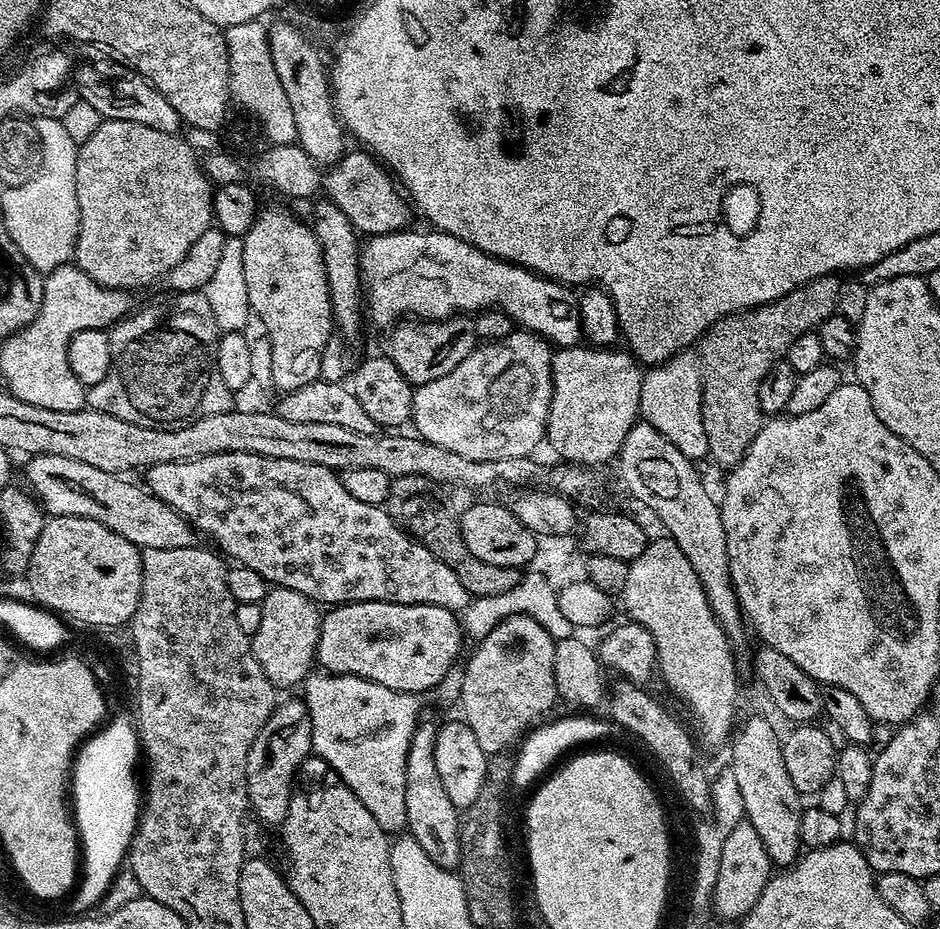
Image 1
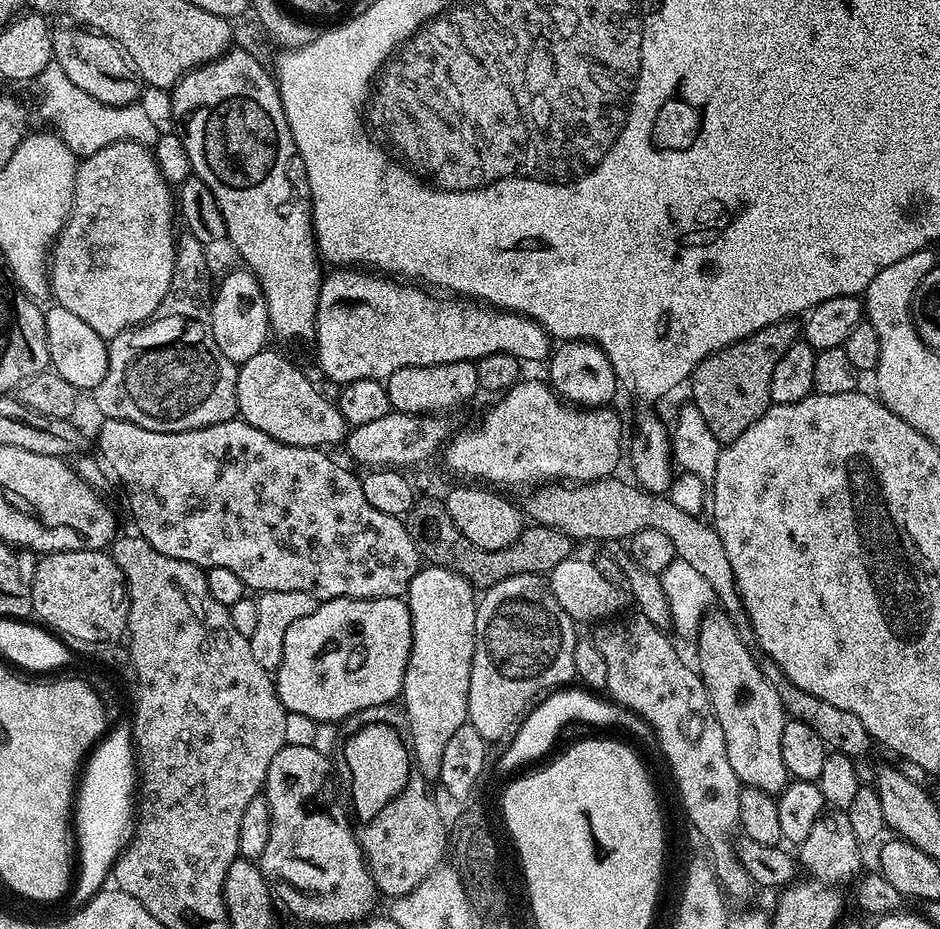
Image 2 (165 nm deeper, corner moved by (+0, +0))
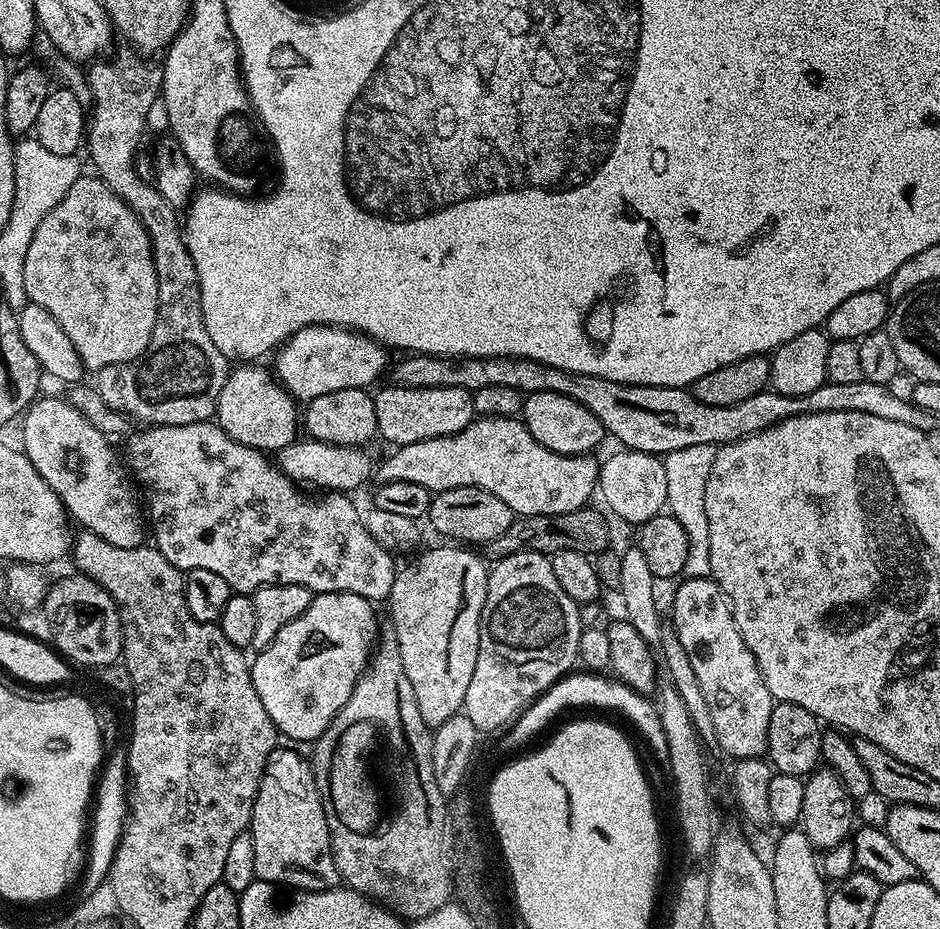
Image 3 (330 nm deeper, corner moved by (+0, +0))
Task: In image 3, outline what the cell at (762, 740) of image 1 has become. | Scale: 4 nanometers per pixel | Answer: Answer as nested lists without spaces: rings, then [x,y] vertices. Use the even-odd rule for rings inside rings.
[[[684,578],[680,582],[676,588],[676,597],[672,600],[672,608],[676,611],[674,629],[691,665],[694,666],[698,681],[701,682],[703,697],[709,702],[710,714],[716,719],[717,741],[722,742],[722,746],[724,742],[724,752],[732,756],[731,758],[763,757],[774,701],[770,690],[764,685],[762,674],[756,668],[754,654],[748,652],[746,642],[742,642],[738,626],[732,620],[732,602],[711,578]]]

